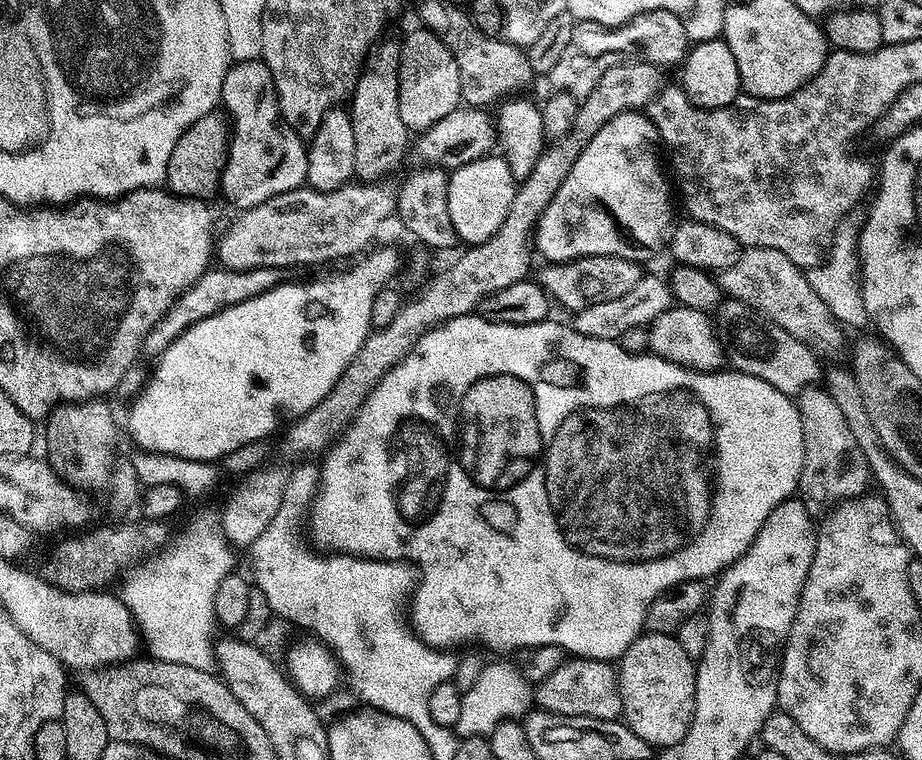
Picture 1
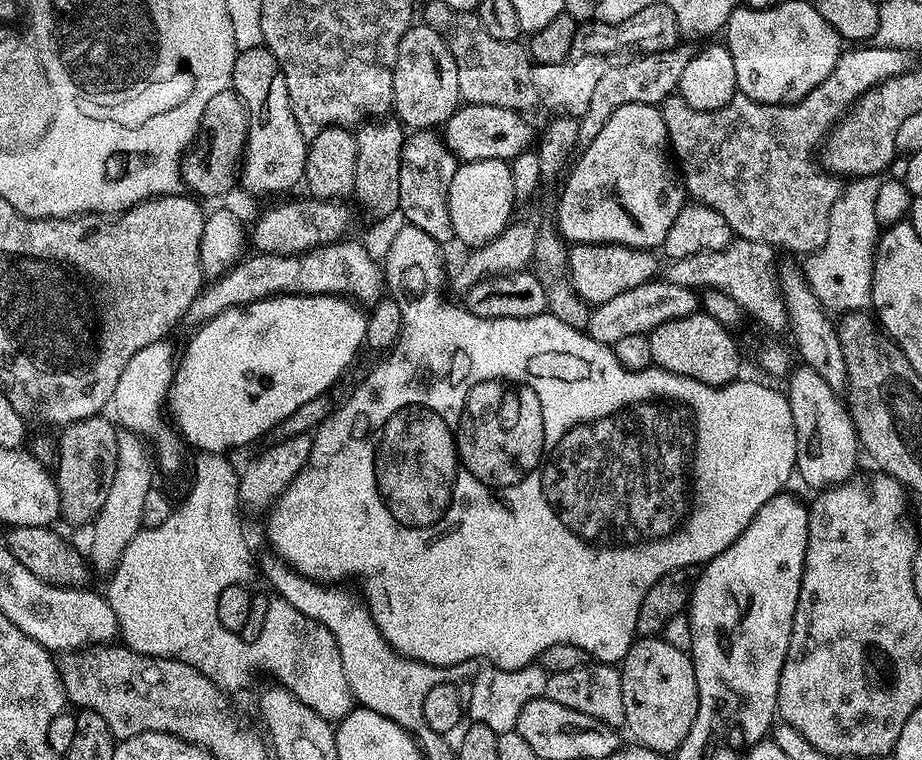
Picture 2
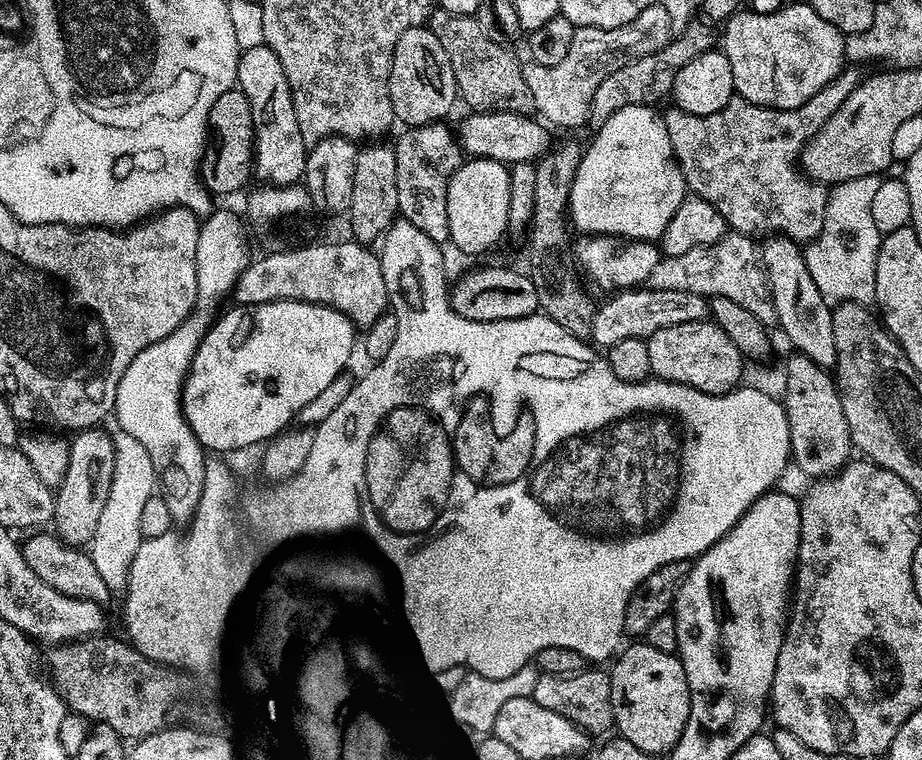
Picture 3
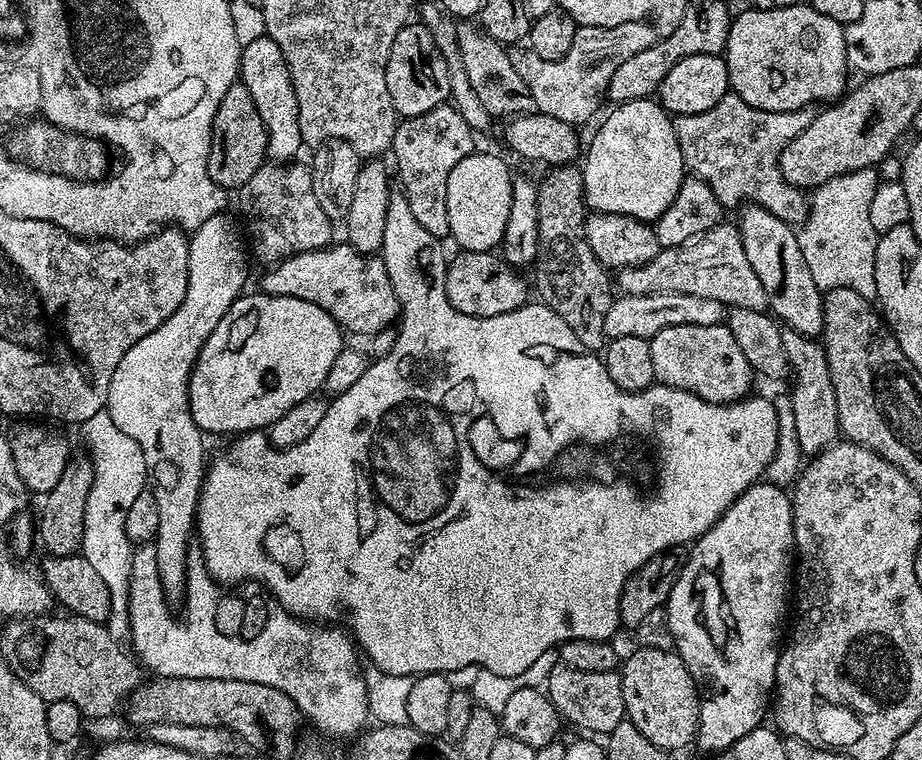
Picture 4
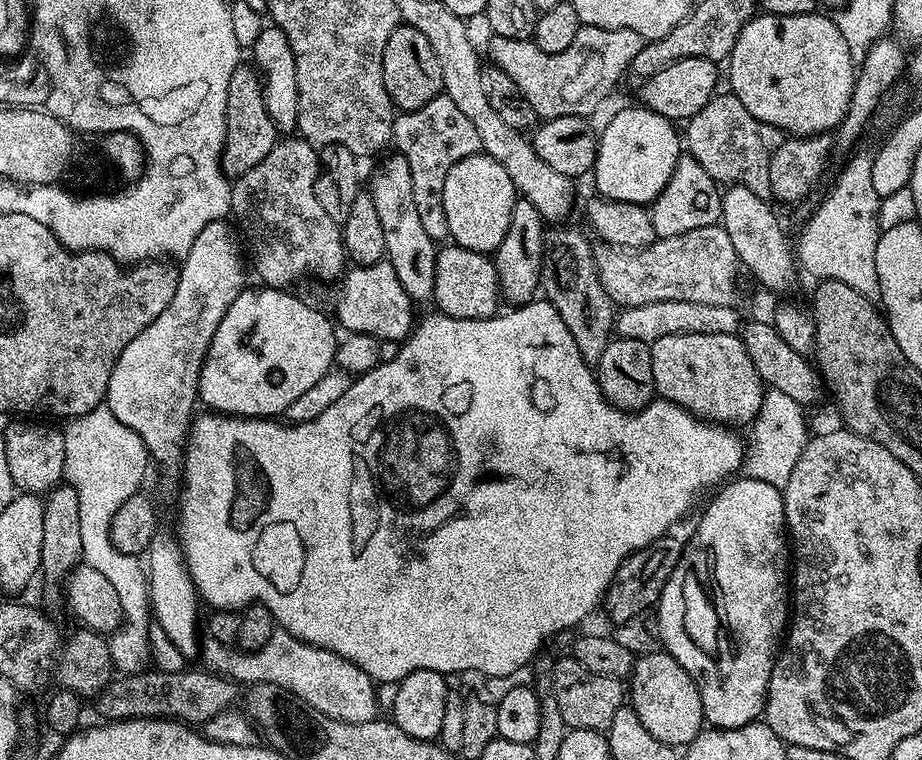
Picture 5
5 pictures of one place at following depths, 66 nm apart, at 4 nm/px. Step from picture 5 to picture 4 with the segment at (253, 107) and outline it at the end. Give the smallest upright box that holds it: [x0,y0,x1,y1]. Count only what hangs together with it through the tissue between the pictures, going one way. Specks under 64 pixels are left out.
[208,83,268,190]

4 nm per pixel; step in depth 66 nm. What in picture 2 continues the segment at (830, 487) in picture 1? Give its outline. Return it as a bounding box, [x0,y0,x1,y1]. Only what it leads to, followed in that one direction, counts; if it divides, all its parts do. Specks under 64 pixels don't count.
[786,367,862,488]

